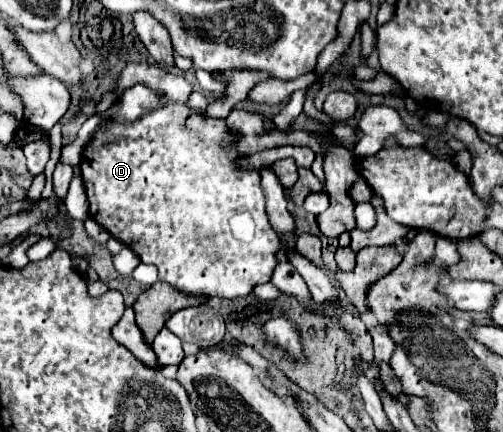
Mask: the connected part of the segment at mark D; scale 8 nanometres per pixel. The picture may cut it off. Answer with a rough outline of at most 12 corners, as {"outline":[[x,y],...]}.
{"outline":[[193,85],[83,149],[89,215],[183,293],[245,297],[281,241]]}

